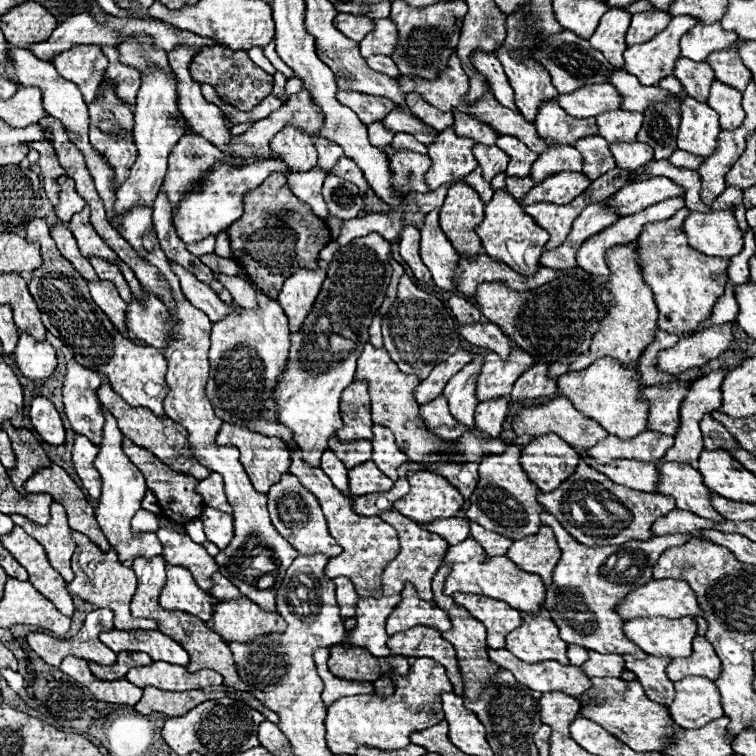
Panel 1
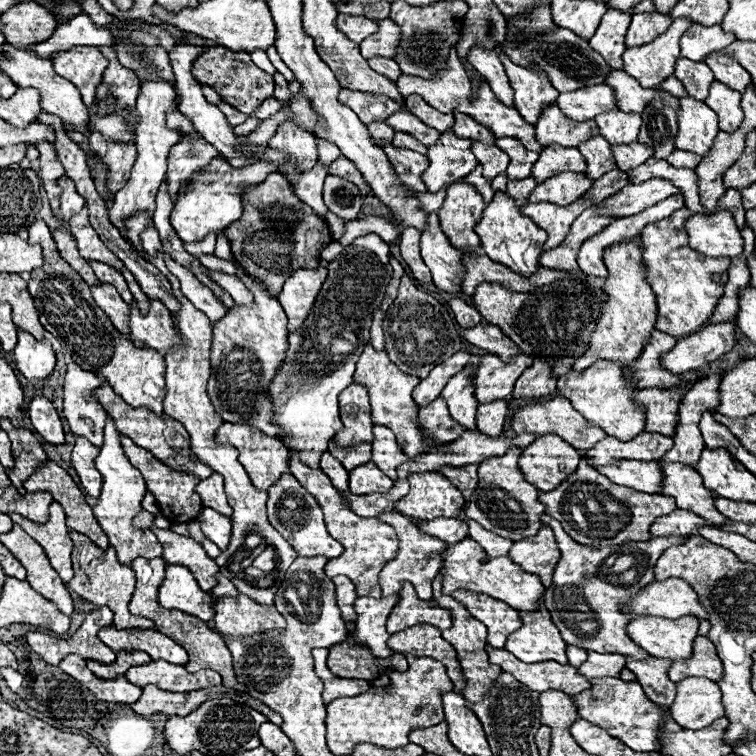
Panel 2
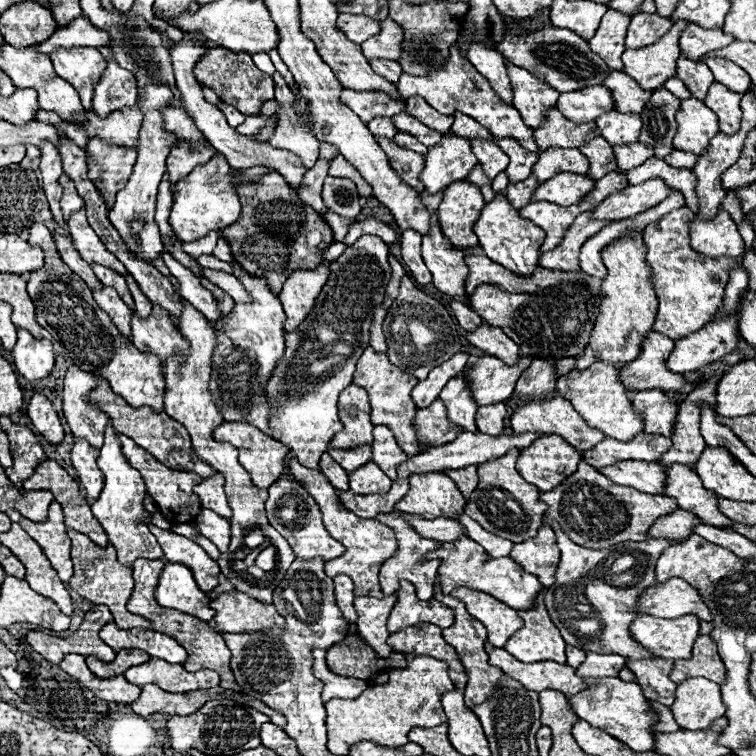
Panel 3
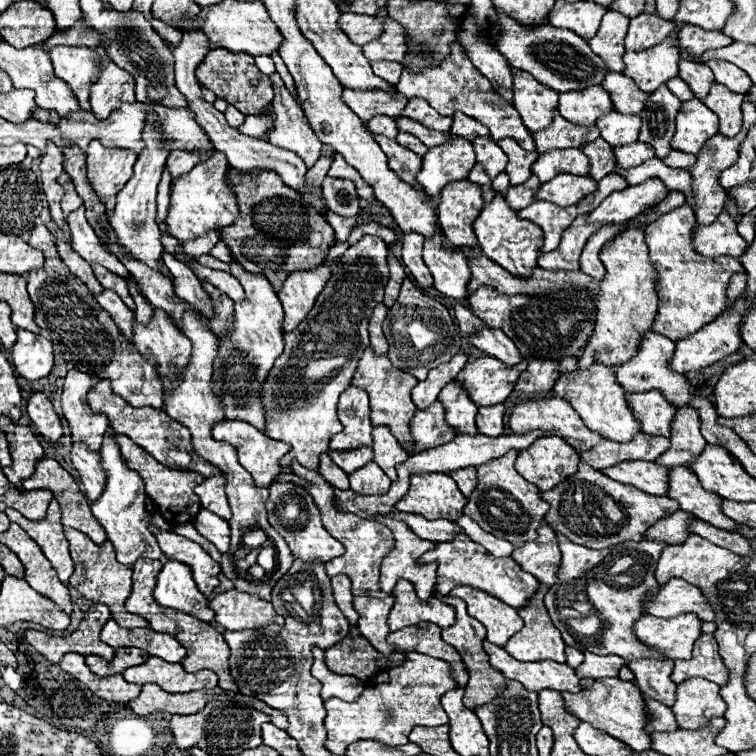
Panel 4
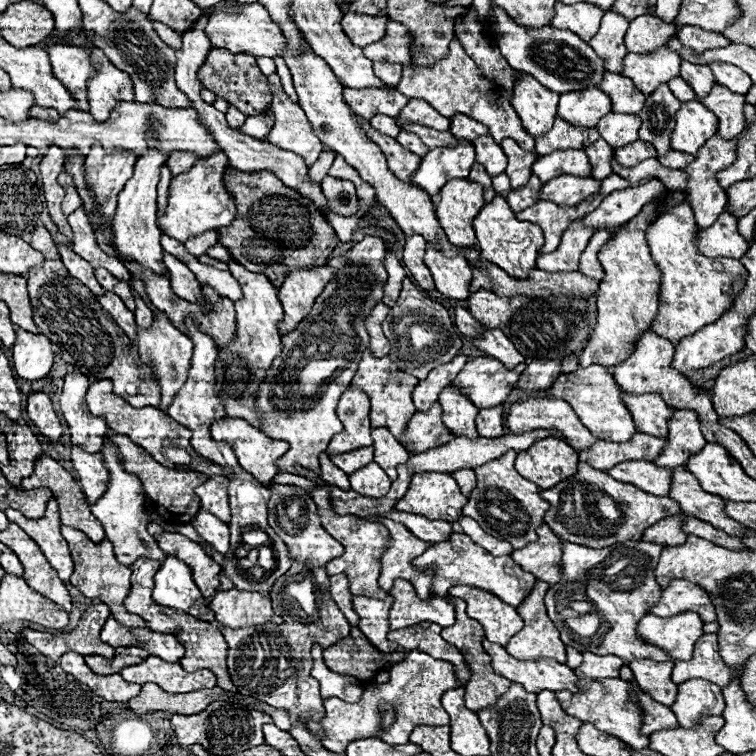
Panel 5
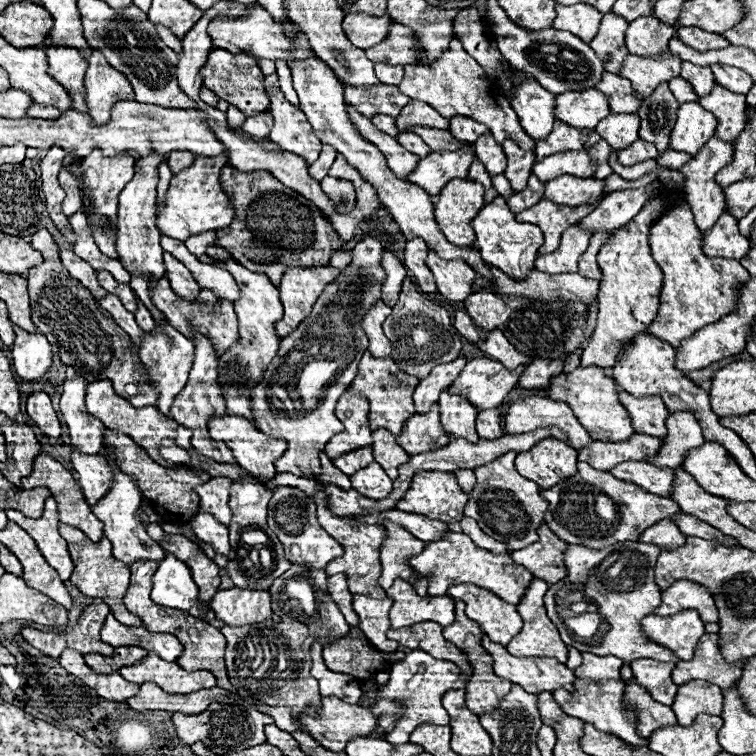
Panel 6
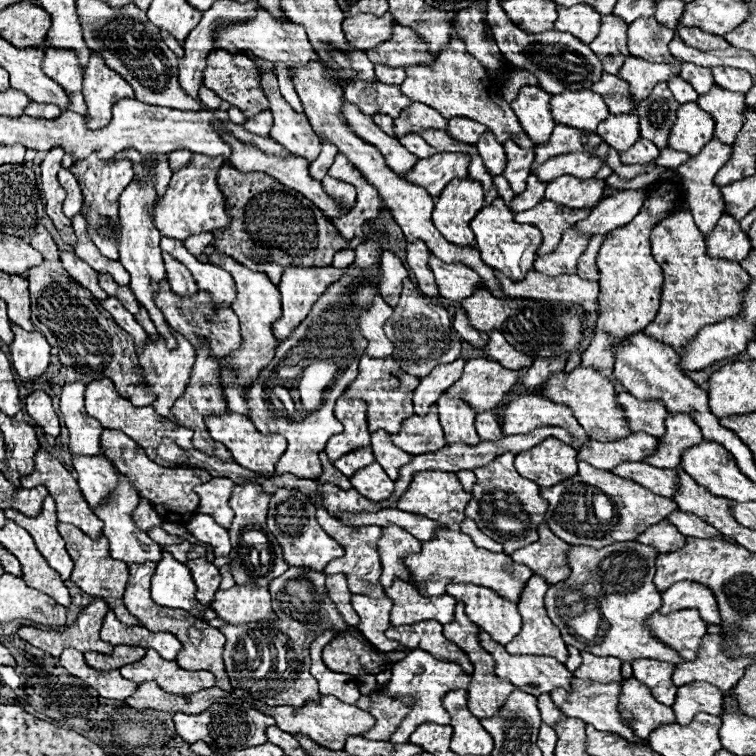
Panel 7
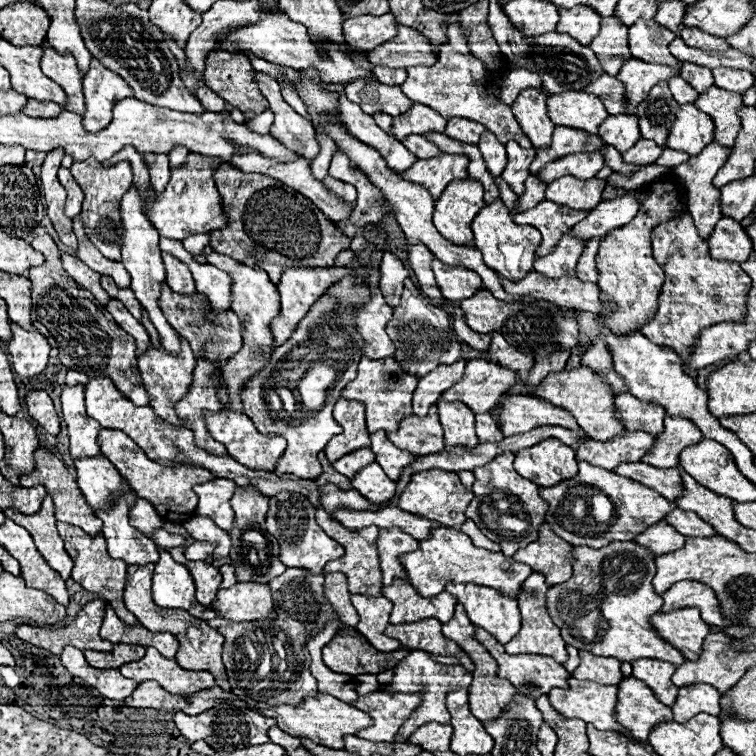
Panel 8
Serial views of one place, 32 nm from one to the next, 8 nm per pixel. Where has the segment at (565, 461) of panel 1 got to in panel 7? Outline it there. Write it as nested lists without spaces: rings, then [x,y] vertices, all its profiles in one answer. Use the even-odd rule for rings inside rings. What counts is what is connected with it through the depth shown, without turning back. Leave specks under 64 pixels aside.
[[[546,438],[538,446],[516,454],[516,470],[540,488],[550,488],[566,478],[572,478],[576,468],[576,450],[554,438]]]

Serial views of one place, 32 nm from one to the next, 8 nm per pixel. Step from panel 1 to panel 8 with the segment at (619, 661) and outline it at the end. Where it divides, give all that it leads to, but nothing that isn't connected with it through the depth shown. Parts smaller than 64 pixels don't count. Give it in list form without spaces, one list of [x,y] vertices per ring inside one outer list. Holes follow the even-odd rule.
[[[580,652],[580,666],[574,670],[574,678],[578,680],[592,680],[598,684],[618,684],[622,680],[620,672],[620,660],[606,658],[606,656],[594,656],[590,652]]]

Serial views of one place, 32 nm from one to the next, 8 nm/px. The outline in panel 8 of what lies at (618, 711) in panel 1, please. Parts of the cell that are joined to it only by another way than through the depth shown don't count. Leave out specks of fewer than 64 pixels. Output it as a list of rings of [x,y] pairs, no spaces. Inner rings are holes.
[[[569,678],[569,689],[553,688],[548,697],[551,705],[566,718],[580,718],[586,724],[594,724],[598,730],[614,730],[634,740],[616,720],[616,694],[618,686],[602,686],[590,680]]]

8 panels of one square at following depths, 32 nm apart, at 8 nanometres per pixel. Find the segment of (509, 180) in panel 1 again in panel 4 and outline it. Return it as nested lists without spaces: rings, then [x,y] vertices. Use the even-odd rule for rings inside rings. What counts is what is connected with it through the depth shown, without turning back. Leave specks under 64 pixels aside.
[[[530,176],[526,182],[518,184],[518,186],[510,186],[508,192],[506,192],[506,200],[508,204],[514,208],[514,210],[522,210],[526,208],[528,204],[534,202],[534,194],[538,190],[540,182],[536,176]]]

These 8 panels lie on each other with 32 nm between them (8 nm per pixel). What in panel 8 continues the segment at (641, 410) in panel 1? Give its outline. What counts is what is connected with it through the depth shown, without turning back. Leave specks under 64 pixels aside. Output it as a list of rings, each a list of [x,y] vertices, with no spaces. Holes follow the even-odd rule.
[[[574,368],[570,372],[562,370],[562,372],[548,374],[544,378],[544,382],[534,388],[532,396],[544,398],[544,400],[548,400],[556,406],[562,406],[562,408],[570,410],[572,416],[576,418],[576,422],[586,432],[586,436],[592,438],[592,440],[602,440],[604,442],[604,440],[610,440],[610,438],[616,438],[616,436],[622,436],[622,434],[628,432],[616,416],[612,388],[600,378],[600,374],[596,374],[590,368]]]

